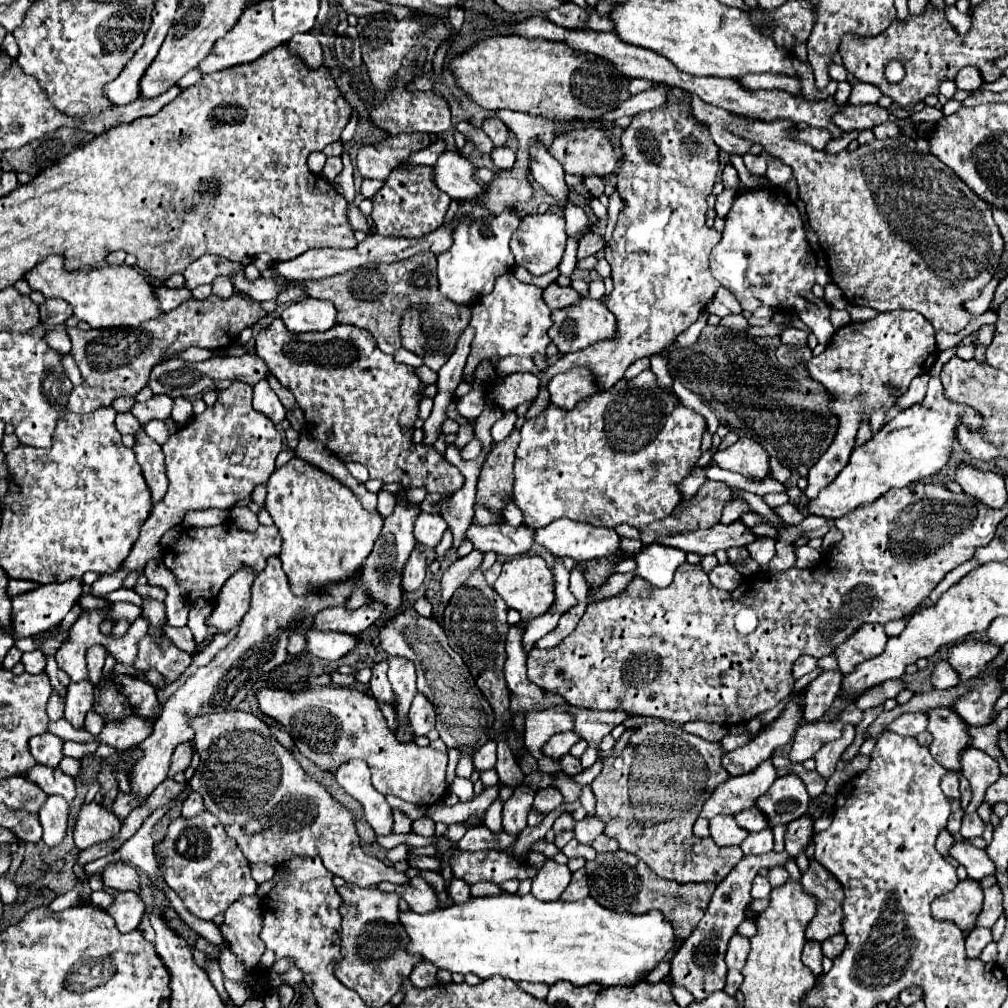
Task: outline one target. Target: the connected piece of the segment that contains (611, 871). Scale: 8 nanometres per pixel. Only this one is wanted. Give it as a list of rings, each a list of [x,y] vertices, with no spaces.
[[[623,850],[609,852],[609,854],[597,854],[597,858],[593,862],[587,862],[585,868],[589,874],[589,888],[591,888],[589,894],[599,904],[613,908],[617,912],[625,910],[625,904],[627,904],[631,908],[629,912],[635,912],[635,914],[643,914],[649,910],[661,910],[665,918],[675,926],[677,936],[683,940],[689,938],[697,922],[703,918],[709,906],[709,898],[713,896],[713,890],[717,886],[713,882],[677,884],[677,882],[657,878],[657,874],[653,874],[645,866],[645,862],[641,862],[637,856],[627,854]]]

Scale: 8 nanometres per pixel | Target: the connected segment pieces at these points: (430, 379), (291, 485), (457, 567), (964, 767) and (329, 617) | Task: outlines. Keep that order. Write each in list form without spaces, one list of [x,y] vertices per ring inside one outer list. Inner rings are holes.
[[[423,365],[415,369],[416,374],[424,385],[435,384],[438,380],[438,375],[427,366]]]
[[[293,458],[273,472],[265,508],[283,538],[279,558],[297,596],[319,592],[331,582],[355,578],[383,526],[379,512],[367,512],[347,486],[301,458]]]
[[[473,550],[471,554],[467,554],[463,558],[459,558],[457,562],[453,562],[449,566],[449,570],[443,574],[443,580],[441,580],[441,598],[443,598],[443,602],[435,612],[437,620],[443,618],[443,610],[445,610],[447,602],[449,602],[449,598],[453,596],[453,592],[465,582],[465,578],[469,578],[473,574],[473,570],[479,568],[479,564],[483,562],[483,556],[485,556],[485,552]]]
[[[969,746],[963,756],[961,756],[961,772],[967,776],[967,780],[971,782],[971,792],[973,798],[969,802],[969,806],[965,808],[965,814],[977,812],[979,806],[983,804],[983,796],[985,790],[997,782],[997,778],[1001,776],[999,764],[997,760],[993,760],[991,756],[987,756],[985,752]]]
[[[373,602],[371,606],[361,606],[357,610],[345,610],[343,606],[325,608],[317,618],[313,620],[313,628],[317,630],[335,630],[359,636],[363,630],[367,630],[379,616],[383,614],[383,606],[379,602]]]

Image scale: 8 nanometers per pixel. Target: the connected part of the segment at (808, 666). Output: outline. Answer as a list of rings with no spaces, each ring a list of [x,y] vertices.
[[[801,656],[801,658],[797,658],[797,662],[793,664],[793,678],[799,680],[801,676],[805,676],[807,672],[811,672],[811,670],[815,670],[815,668],[817,668],[817,658],[813,658],[813,656]]]

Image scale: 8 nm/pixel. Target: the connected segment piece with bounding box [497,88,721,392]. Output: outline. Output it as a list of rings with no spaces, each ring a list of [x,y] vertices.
[[[669,88],[669,98],[665,100],[665,106],[635,114],[631,118],[631,124],[621,134],[623,160],[617,172],[615,186],[625,206],[619,212],[613,238],[605,248],[605,260],[611,266],[611,278],[615,286],[605,304],[617,318],[619,338],[611,342],[597,342],[585,350],[565,354],[545,372],[540,372],[532,359],[525,356],[501,358],[497,364],[497,372],[511,374],[511,372],[530,371],[537,374],[541,386],[545,386],[549,378],[553,378],[557,372],[569,372],[573,370],[573,366],[577,366],[589,370],[599,392],[611,390],[615,382],[623,378],[629,364],[633,364],[639,358],[659,354],[663,348],[671,346],[675,338],[697,320],[697,316],[705,310],[705,304],[715,296],[721,284],[711,276],[709,254],[711,248],[721,240],[721,234],[709,230],[705,224],[705,212],[707,212],[705,198],[711,194],[715,186],[715,178],[721,168],[719,148],[713,142],[709,128],[697,122],[693,114],[689,114],[689,102],[691,102],[689,92],[681,88]]]

